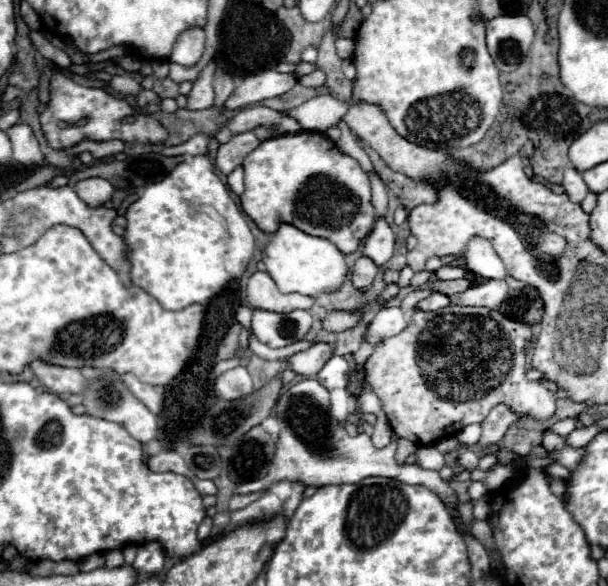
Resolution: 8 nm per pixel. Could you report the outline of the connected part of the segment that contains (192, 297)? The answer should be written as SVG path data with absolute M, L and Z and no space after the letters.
M193 156L193 160L177 164L163 180L149 184L149 186L145 188L145 194L143 194L139 200L135 200L135 202L127 208L125 218L127 218L127 226L125 226L123 240L125 240L125 246L127 246L127 262L131 264L131 270L129 270L131 282L133 282L135 286L139 286L141 290L145 290L147 294L151 294L151 296L153 296L163 308L167 308L167 310L183 310L183 308L187 308L187 306L191 306L191 304L205 304L205 302L209 302L215 294L219 294L225 286L229 286L229 282L237 280L239 276L243 276L245 270L247 270L247 264L249 264L251 258L253 258L253 250L255 250L253 234L251 234L251 230L249 230L249 226L247 226L247 222L245 222L241 210L239 210L237 204L231 200L231 196L229 196L225 184L223 184L221 178L215 174L213 162L211 162L209 156Z

